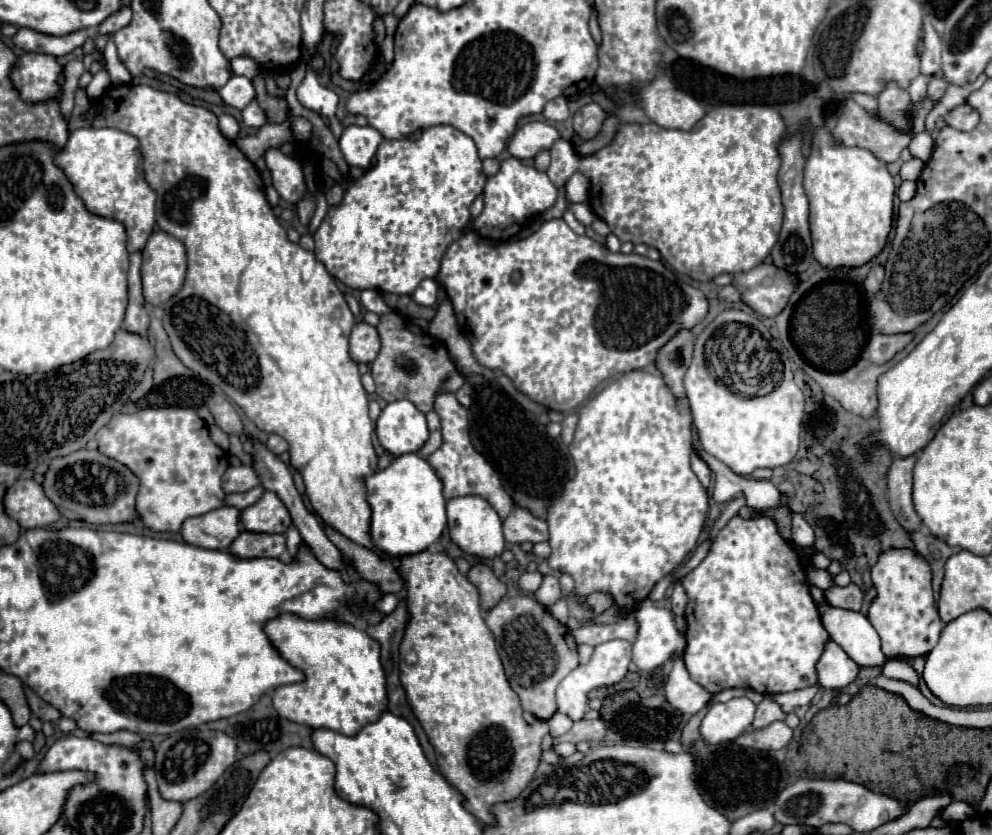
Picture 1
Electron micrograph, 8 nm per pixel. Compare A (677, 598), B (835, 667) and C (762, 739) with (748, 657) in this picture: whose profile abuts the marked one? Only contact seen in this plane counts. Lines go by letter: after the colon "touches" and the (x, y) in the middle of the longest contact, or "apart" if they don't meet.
A: touches (686, 594)
B: touches (818, 661)
C: apart

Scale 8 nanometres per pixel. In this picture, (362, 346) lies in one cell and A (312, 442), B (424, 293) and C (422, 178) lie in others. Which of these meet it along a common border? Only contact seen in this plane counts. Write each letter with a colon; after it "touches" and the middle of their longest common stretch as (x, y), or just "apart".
A: touches (348, 346)
B: apart
C: apart

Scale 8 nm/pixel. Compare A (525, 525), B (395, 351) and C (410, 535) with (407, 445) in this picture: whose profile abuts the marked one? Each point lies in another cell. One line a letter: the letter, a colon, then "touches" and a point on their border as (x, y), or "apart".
A: apart
B: touches (410, 402)
C: touches (405, 454)

